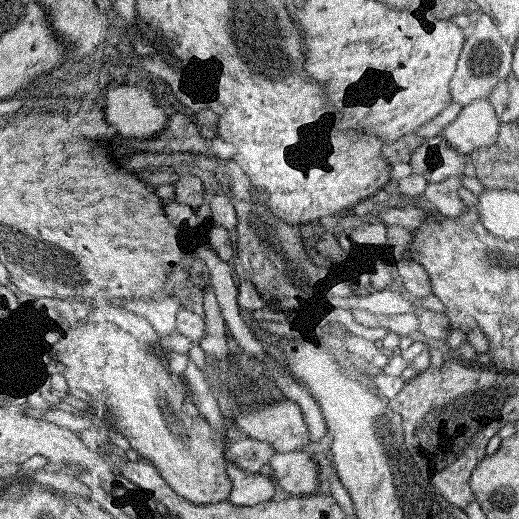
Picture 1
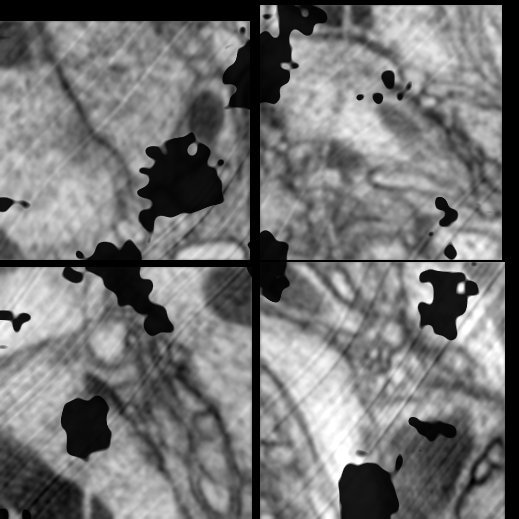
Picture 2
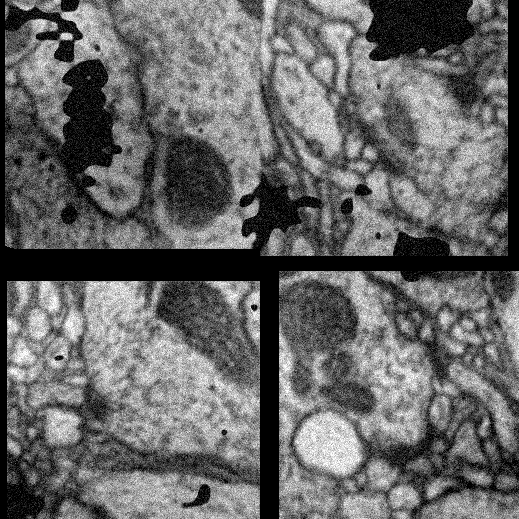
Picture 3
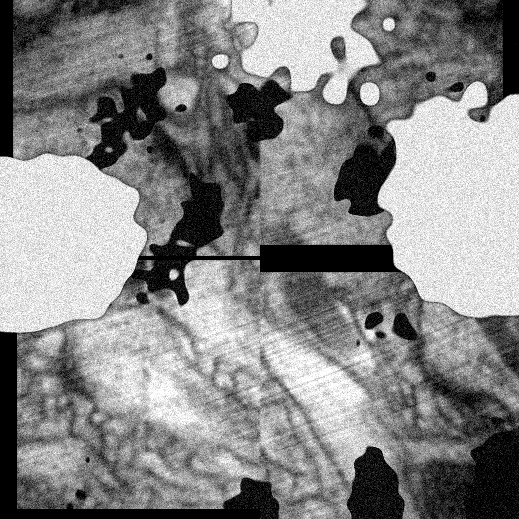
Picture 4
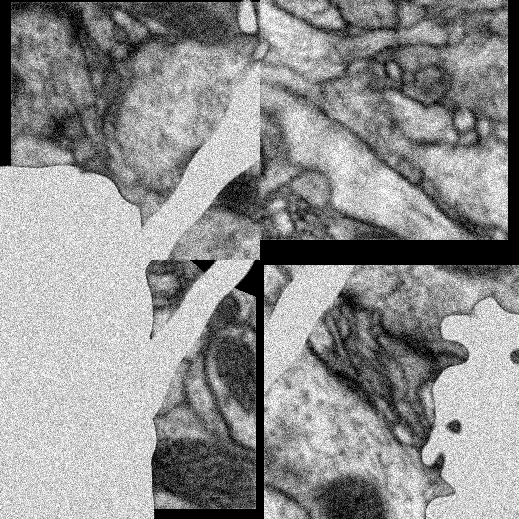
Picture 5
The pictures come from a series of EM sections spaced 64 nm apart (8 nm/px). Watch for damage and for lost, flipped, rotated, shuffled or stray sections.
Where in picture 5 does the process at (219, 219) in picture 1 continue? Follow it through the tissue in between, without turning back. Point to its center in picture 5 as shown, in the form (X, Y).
(321, 342)

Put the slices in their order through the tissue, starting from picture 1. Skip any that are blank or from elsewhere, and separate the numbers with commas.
1, 3, 2, 4, 5

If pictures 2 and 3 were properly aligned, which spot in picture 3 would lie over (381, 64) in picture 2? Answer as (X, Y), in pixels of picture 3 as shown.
(401, 196)

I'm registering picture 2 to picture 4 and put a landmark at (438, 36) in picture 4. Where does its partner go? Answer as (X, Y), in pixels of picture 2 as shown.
(137, 37)

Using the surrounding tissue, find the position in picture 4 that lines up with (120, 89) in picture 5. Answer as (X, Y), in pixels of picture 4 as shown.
(401, 280)

